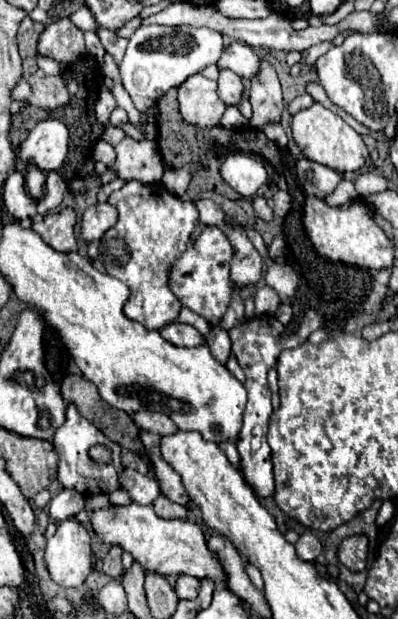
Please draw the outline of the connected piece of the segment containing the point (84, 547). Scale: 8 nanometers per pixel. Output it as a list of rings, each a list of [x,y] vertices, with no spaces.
[[[66,519],[58,525],[52,539],[48,539],[44,549],[44,561],[50,577],[60,587],[80,587],[92,573],[92,553],[90,553],[90,533],[76,519]]]

